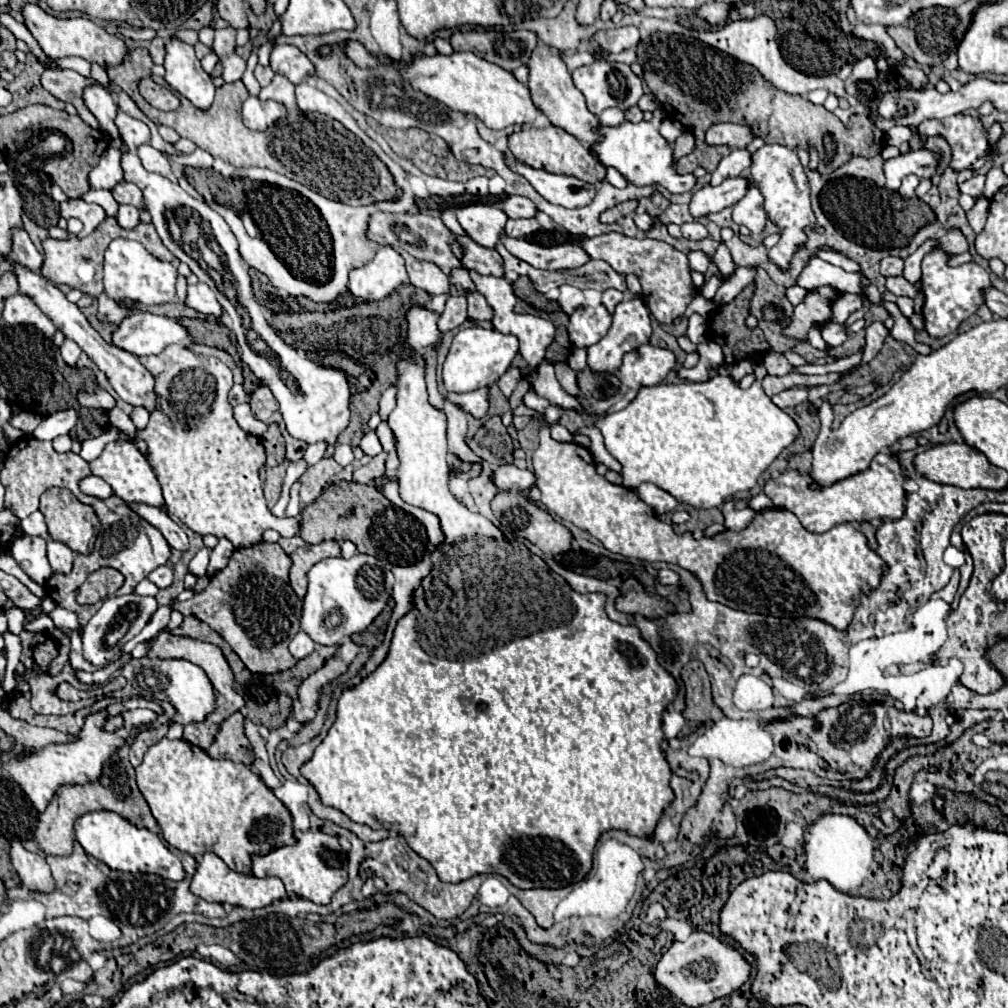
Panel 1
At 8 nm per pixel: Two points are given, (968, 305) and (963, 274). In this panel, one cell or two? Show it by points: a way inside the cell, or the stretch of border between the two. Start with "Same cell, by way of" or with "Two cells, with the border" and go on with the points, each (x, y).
Same cell, by way of (965, 302)

